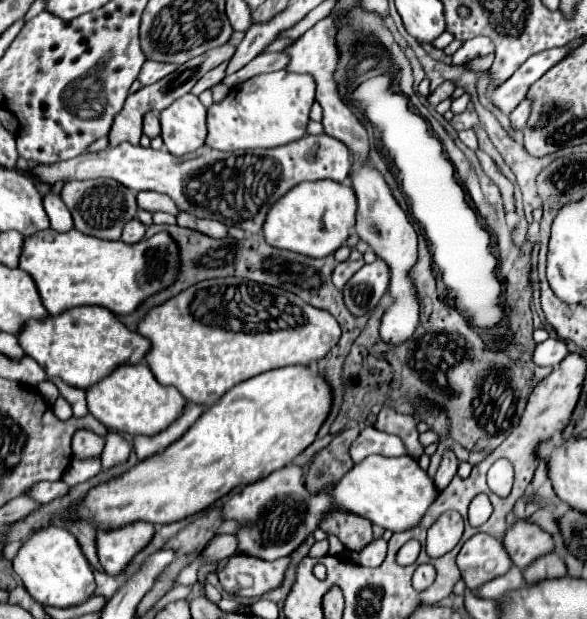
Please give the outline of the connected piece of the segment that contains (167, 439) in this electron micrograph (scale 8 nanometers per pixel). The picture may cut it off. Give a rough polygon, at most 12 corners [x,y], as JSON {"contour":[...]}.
{"contour":[[189,403],[169,429],[133,439],[145,459],[171,445],[197,421],[205,407]]}

